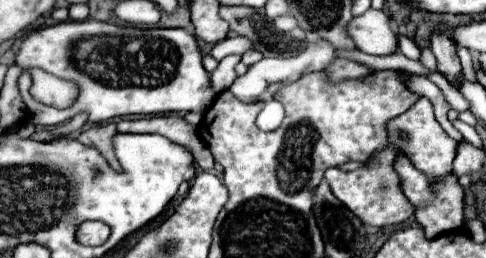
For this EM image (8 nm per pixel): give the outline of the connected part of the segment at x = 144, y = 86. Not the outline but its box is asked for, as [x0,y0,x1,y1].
[16,20,214,126]

